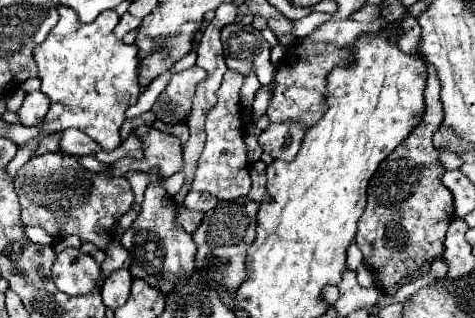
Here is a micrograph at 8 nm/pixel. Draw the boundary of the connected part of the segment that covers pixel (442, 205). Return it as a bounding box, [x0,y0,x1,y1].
[357,65,455,296]

